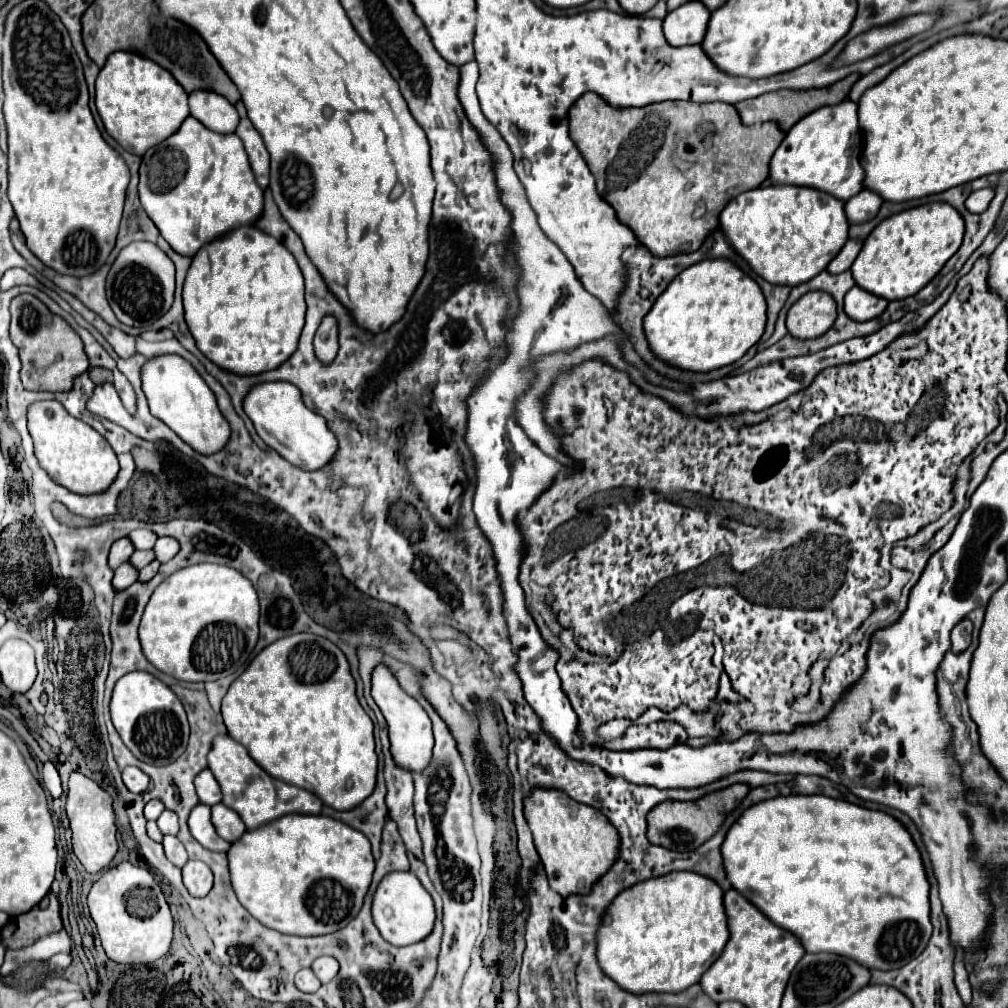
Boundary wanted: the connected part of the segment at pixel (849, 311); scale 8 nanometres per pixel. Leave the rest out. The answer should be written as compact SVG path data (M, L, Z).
M852 287L844 297L844 311L854 321L870 321L874 317L880 317L884 313L888 301L866 293L860 287Z

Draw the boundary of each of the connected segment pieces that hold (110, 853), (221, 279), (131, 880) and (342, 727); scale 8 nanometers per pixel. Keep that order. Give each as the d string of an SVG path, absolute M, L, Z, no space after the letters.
M72 773L68 781L66 815L72 829L72 851L80 859L84 869L88 873L98 873L104 867L108 867L118 851L112 797L96 781L84 777L82 773Z
M240 225L206 243L184 281L186 323L198 349L218 367L258 375L286 361L304 327L304 277L294 255L256 225Z
M128 861L108 869L88 893L90 917L96 923L106 955L116 963L152 963L168 953L172 915L154 875Z
M296 633L296 635L288 635L284 639L278 639L274 643L270 643L268 647L264 647L254 659L252 663L244 669L244 673L240 677L234 679L234 683L230 685L228 693L224 695L222 699L222 717L224 717L224 725L230 733L232 739L236 739L238 743L242 743L250 757L272 777L276 779L282 779L290 785L296 785L296 787L302 787L306 791L312 791L314 795L318 795L322 799L324 805L332 807L332 809L338 809L338 811L346 811L346 809L352 809L356 805L360 805L372 791L374 791L374 785L376 785L376 767L378 767L378 757L374 753L374 735L372 735L372 719L366 715L366 711L362 709L358 697L356 697L356 683L354 683L354 677L350 675L350 665L348 665L348 659L346 655L328 639L320 637L320 635L314 635L314 633Z

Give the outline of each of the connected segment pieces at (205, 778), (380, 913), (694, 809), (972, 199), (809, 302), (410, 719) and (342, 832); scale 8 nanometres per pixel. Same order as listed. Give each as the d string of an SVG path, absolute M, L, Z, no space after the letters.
M202 769L196 779L194 779L194 785L196 785L196 793L200 797L200 803L204 805L216 805L222 801L222 793L220 793L220 785L218 781L214 779L214 775L210 773L210 769Z
M412 871L388 873L374 891L372 919L380 935L392 945L412 945L416 941L422 941L432 931L434 917L436 913L432 897Z
M734 783L726 789L706 793L696 801L664 801L648 813L646 837L652 845L660 845L670 851L692 851L700 847L704 841L708 841L708 837L712 837L720 829L726 813L732 811L744 799L746 793L748 793L748 785Z
M992 187L980 189L980 191L972 193L972 195L966 199L966 209L968 209L970 213L984 213L994 194L995 191Z
M810 291L788 311L786 327L796 339L816 339L824 335L836 319L836 303L824 291Z
M380 665L372 673L372 697L378 703L386 723L388 723L388 737L390 737L390 753L396 761L396 765L410 773L422 773L430 761L432 761L432 747L434 747L434 735L432 735L432 723L428 713L420 707L420 703L412 697L408 697L400 685L396 685L396 679L392 677L390 669Z
M284 815L266 825L246 831L228 849L232 889L242 907L262 925L286 935L326 935L348 925L370 887L374 857L370 841L350 825L324 815Z

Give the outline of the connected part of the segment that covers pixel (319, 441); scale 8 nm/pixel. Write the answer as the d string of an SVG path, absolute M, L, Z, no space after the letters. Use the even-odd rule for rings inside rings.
M272 381L254 385L244 397L244 413L252 419L258 437L272 449L276 449L286 461L302 469L320 469L324 467L338 449L336 437L326 427L324 417L310 411L300 395L300 389L292 383Z

